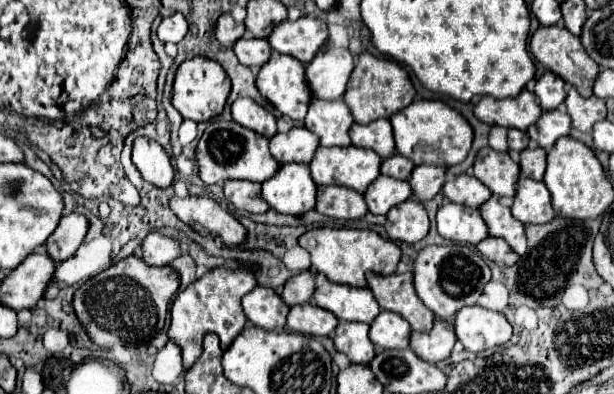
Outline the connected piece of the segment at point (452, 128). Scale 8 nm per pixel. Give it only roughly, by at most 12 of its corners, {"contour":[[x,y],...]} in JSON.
{"contour":[[443,101],[391,117],[397,151],[415,165],[457,165],[471,125]]}

